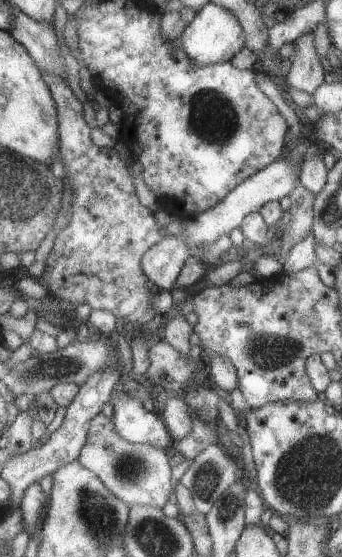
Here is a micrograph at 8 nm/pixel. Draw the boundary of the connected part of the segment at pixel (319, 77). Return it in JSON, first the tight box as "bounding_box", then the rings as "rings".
{"bounding_box":[285,30,324,95],"rings":[[[312,30],[295,41],[295,53],[285,77],[289,88],[311,95],[323,82],[324,74],[312,44]]]}

